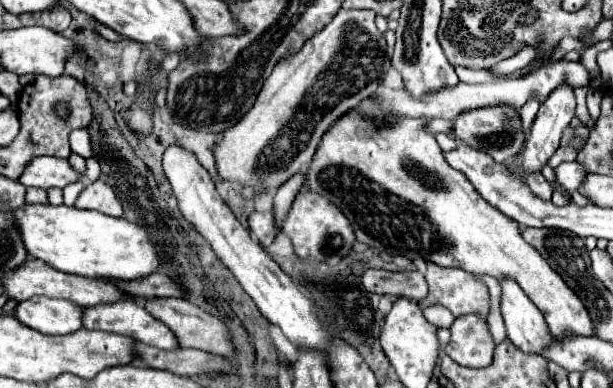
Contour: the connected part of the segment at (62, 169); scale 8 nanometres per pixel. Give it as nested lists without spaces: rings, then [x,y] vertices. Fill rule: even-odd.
[[[50,156],[44,158],[34,158],[18,178],[24,186],[34,186],[34,188],[64,188],[82,176],[72,170],[68,160],[56,160]]]

